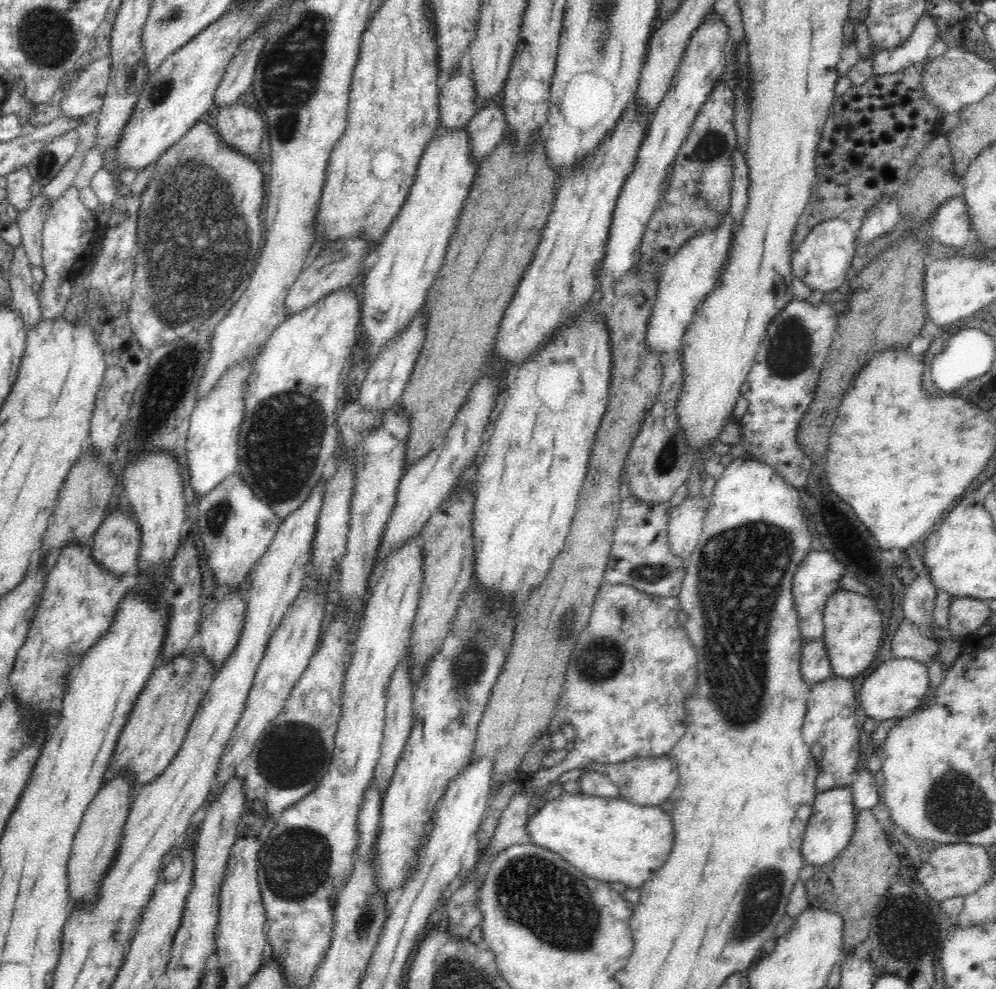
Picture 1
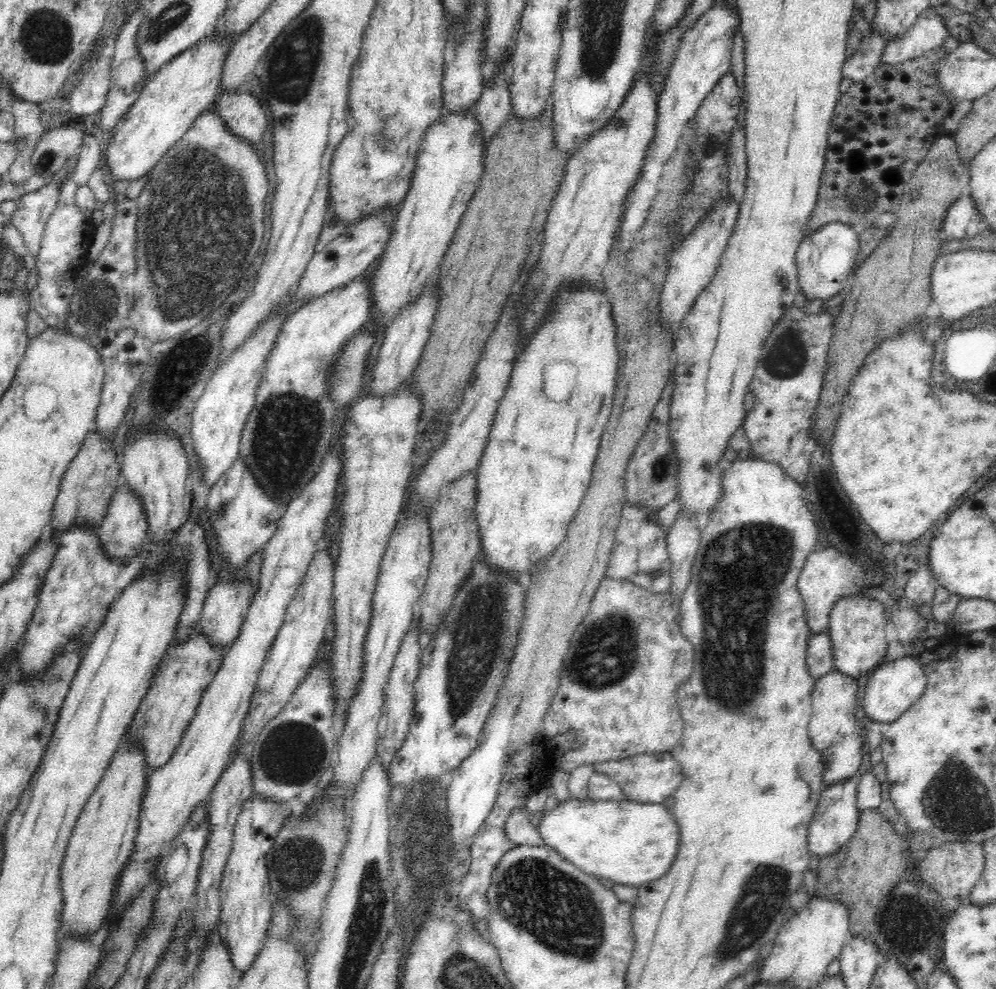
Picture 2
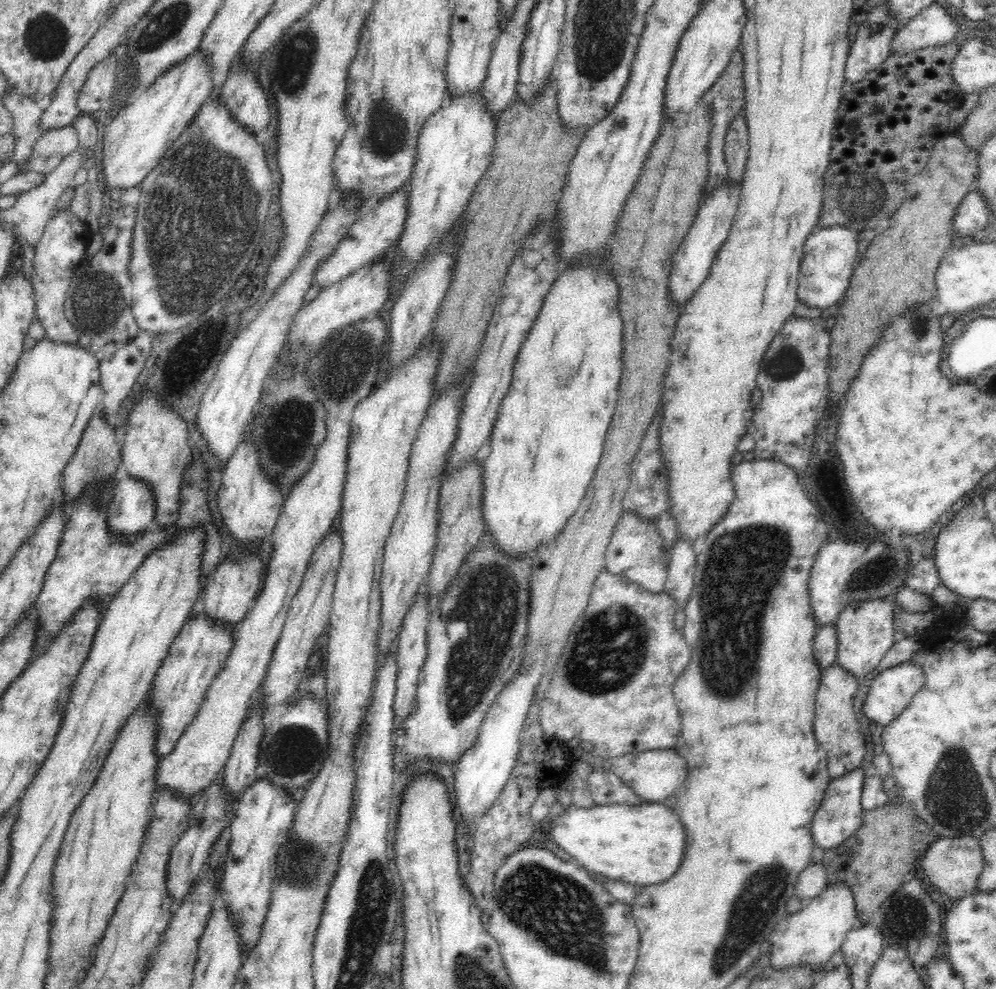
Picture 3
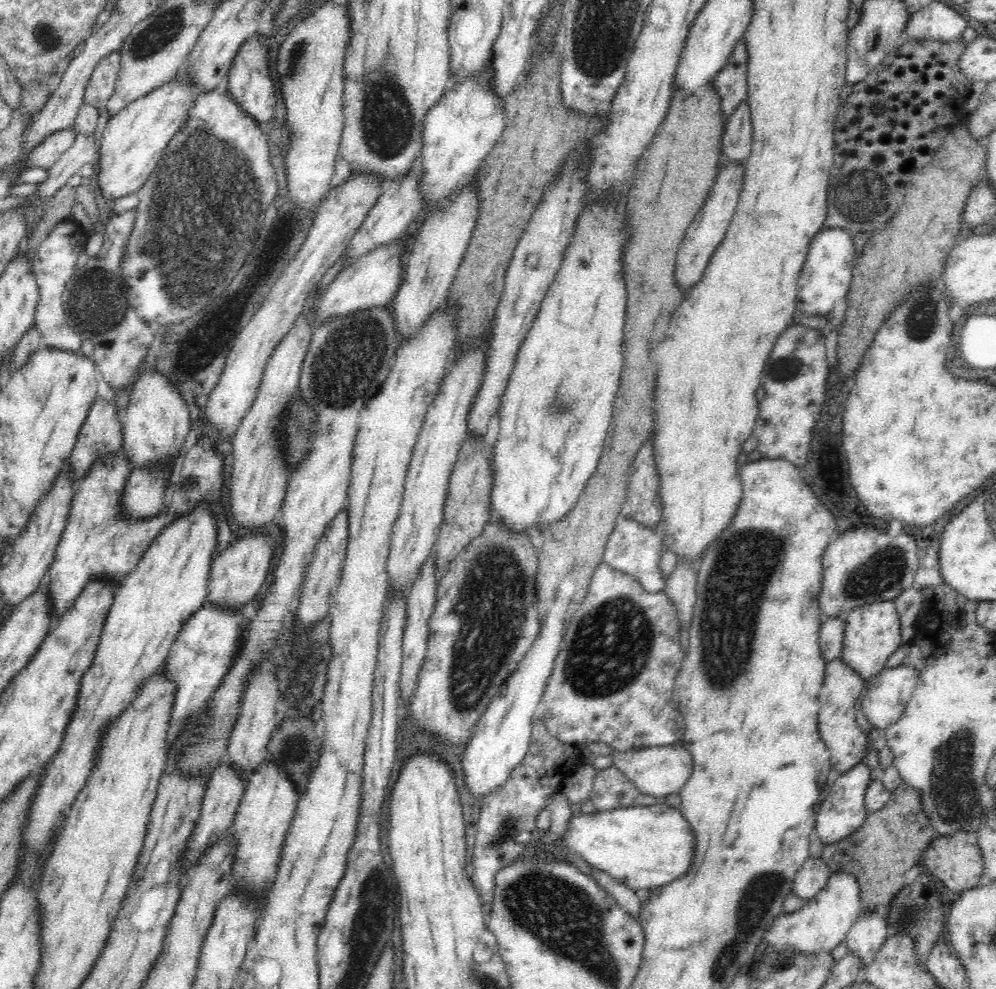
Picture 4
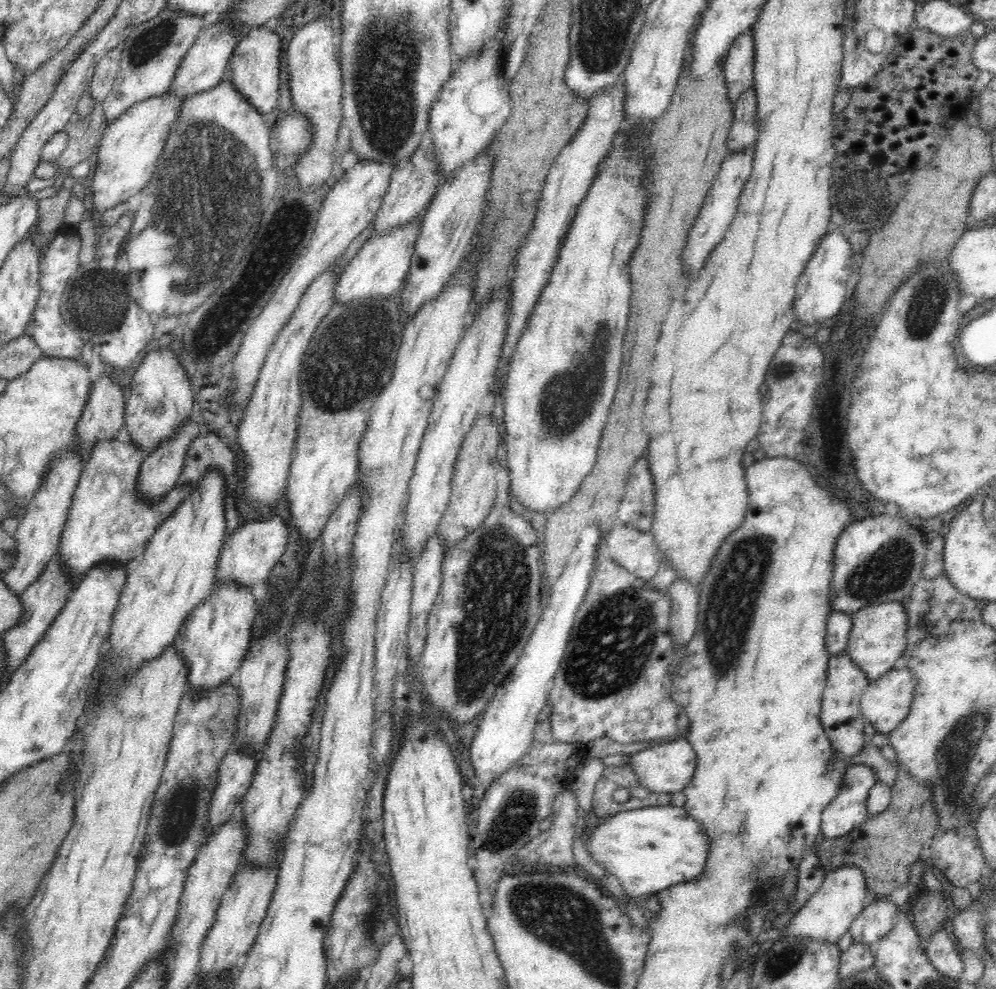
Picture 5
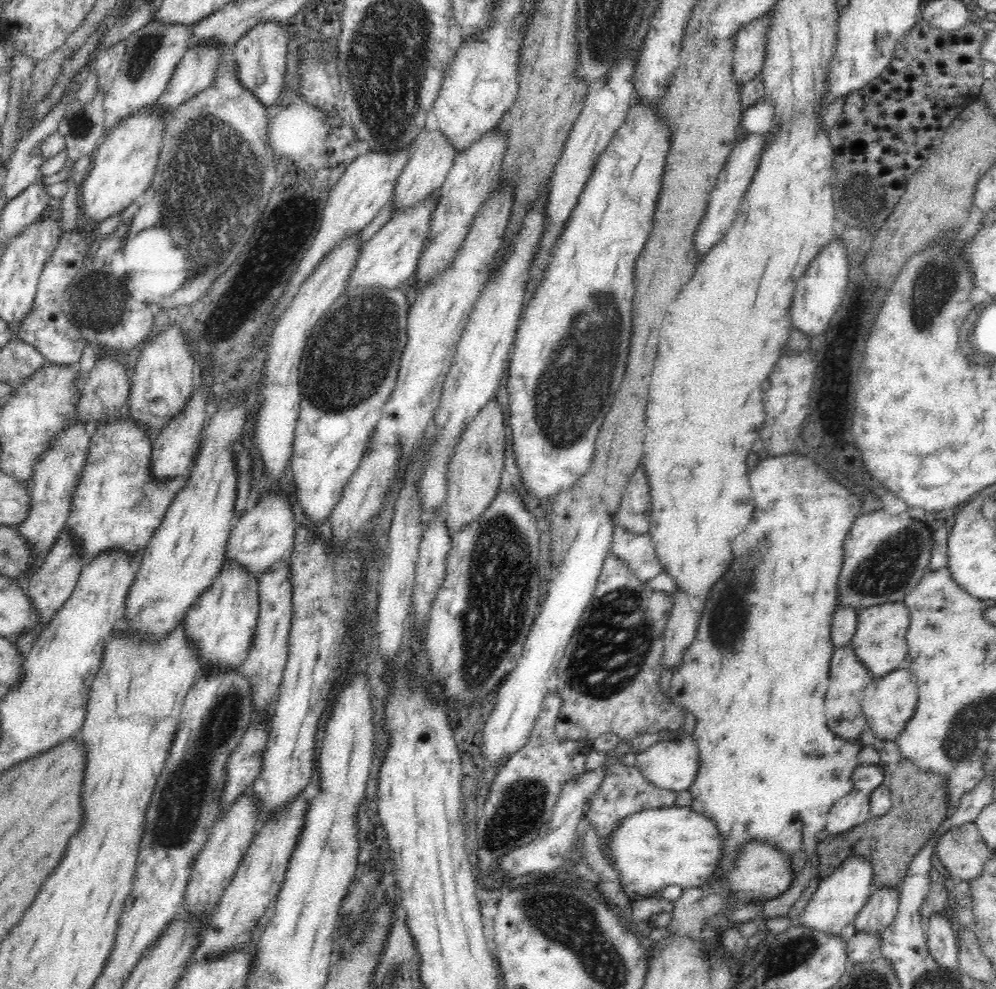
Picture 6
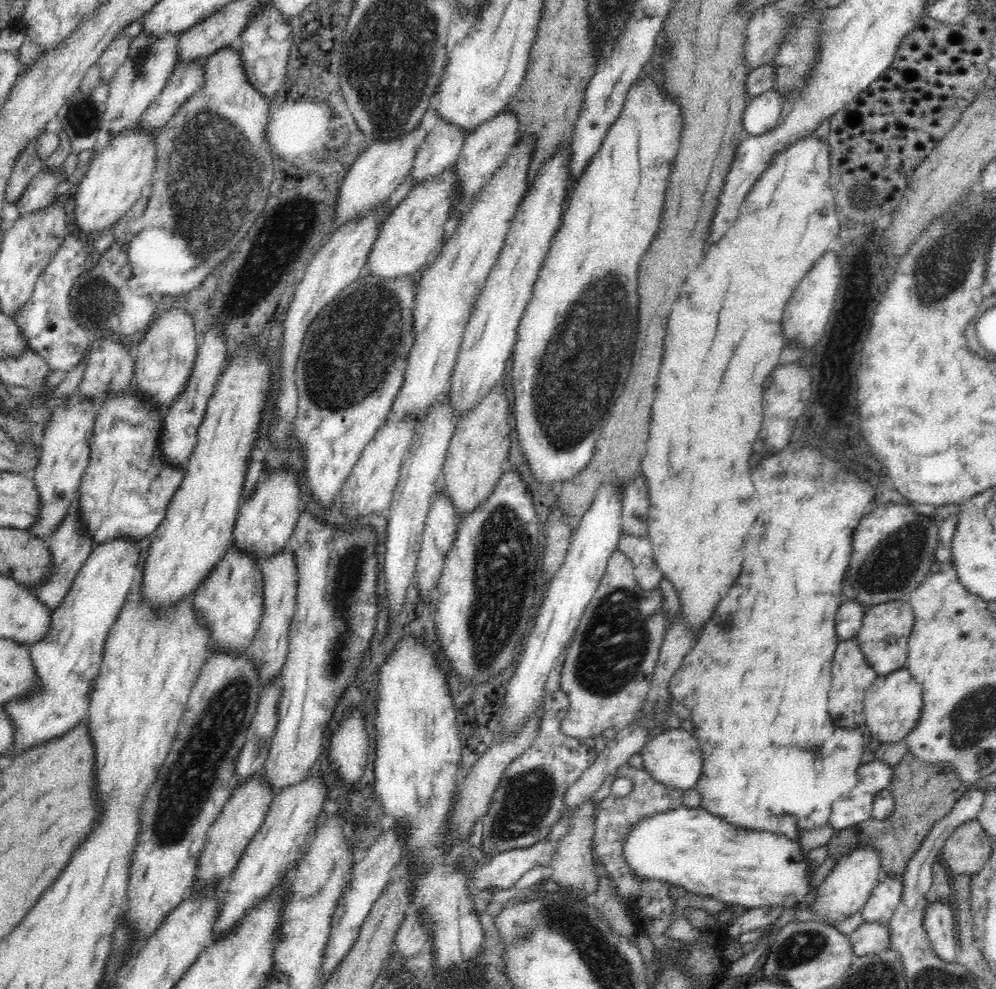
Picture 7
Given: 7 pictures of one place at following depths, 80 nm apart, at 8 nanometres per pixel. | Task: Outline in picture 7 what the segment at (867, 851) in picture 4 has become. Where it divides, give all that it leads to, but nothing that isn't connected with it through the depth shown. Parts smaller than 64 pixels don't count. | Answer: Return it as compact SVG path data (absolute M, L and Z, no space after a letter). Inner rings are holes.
M910 751L892 767L892 776L887 787L894 797L894 810L890 816L886 816L882 822L868 819L853 827L835 831L832 838L824 844L828 851L826 858L832 857L837 862L841 856L854 849L874 847L880 856L881 876L902 876L910 856L920 848L934 823L944 818L953 809L958 798L969 789L956 777L952 767L922 763Z

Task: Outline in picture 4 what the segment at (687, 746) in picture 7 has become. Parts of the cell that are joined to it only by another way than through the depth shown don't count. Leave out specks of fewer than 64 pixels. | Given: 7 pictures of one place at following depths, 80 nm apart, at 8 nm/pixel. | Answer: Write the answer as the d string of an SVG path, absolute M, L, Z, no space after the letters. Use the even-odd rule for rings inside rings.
M681 741L671 745L644 747L638 750L612 752L611 766L628 777L640 792L658 797L677 793L692 774L692 755Z

